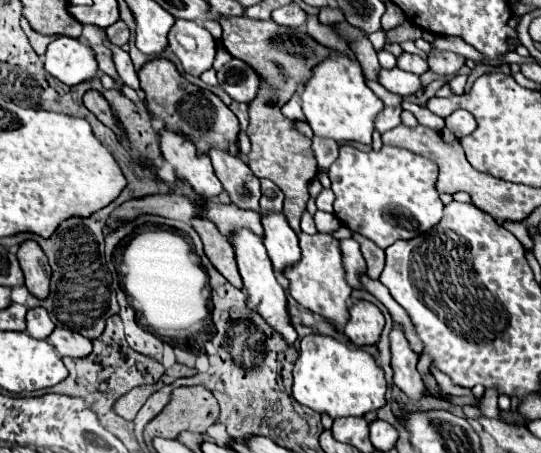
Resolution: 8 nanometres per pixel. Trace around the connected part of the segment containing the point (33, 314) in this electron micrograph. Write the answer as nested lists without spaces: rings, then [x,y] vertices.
[[[36,307],[36,309],[30,309],[28,315],[26,315],[26,323],[28,323],[28,335],[34,337],[34,339],[48,339],[48,335],[54,331],[54,323],[52,319],[48,317],[46,309],[42,307]]]

